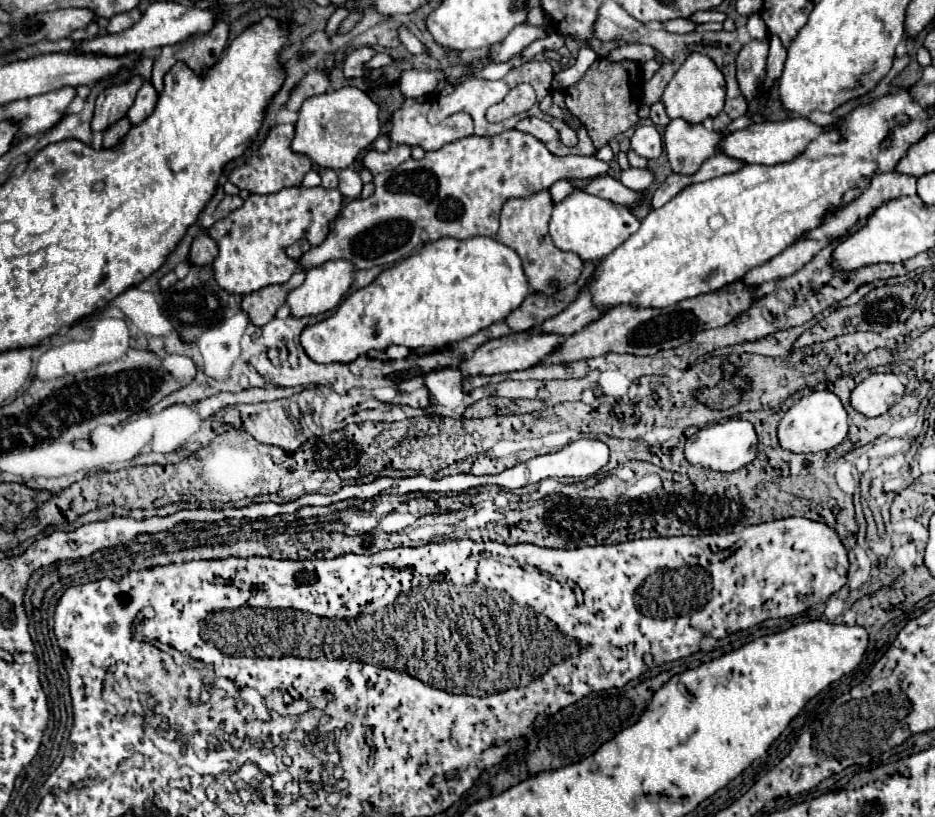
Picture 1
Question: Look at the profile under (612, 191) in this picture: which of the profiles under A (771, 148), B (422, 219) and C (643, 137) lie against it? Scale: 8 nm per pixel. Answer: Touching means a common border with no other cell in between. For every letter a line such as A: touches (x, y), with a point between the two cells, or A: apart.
A: apart
B: touches (596, 177)
C: apart

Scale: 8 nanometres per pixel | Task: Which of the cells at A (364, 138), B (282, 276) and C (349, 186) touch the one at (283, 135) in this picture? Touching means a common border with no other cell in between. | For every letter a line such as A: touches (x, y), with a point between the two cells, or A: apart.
A: touches (298, 152)
B: touches (276, 192)
C: apart

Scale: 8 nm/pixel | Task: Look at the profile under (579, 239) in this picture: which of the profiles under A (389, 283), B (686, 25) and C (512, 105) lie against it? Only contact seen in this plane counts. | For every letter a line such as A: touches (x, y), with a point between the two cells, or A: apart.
A: apart
B: apart
C: apart

